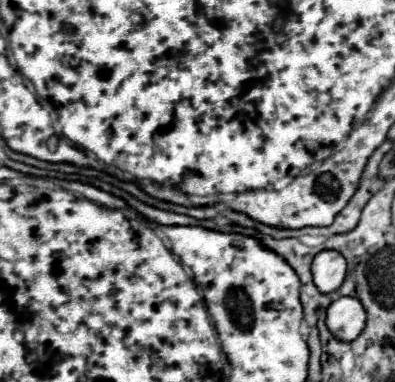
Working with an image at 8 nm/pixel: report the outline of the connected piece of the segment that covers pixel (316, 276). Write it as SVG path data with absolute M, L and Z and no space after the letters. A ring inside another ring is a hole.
M320 251L312 261L312 279L320 293L340 289L346 273L346 261L336 251Z

